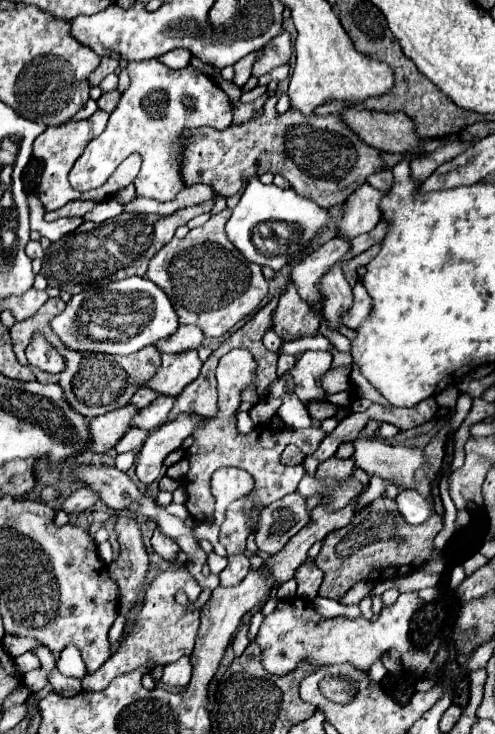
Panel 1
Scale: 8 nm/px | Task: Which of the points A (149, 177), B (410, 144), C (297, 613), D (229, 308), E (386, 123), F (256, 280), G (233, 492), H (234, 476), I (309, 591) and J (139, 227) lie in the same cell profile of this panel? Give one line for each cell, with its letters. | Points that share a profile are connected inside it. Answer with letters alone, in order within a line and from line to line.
A
B E
C
D F
G H
I
J

